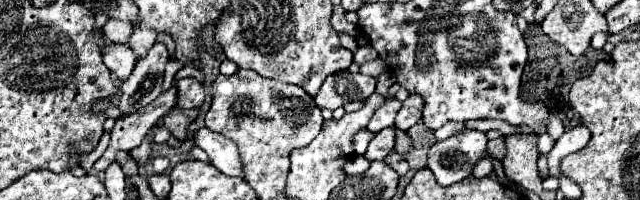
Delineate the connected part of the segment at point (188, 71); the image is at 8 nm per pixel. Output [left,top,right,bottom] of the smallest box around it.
[174,65,204,83]

